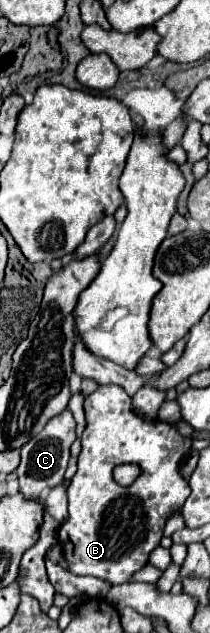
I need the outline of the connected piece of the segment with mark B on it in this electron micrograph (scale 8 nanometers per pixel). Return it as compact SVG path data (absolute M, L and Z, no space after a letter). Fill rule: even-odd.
M100 386L84 400L86 428L82 434L82 452L78 458L78 472L68 486L68 520L60 526L58 538L70 572L80 576L96 576L112 584L124 584L148 562L148 554L160 544L164 522L182 508L190 496L190 484L180 474L180 462L192 448L192 440L182 436L176 426L166 422L136 422L130 408L130 396L116 386ZM118 464L140 466L140 476L134 484L122 488L114 482L112 470Z

